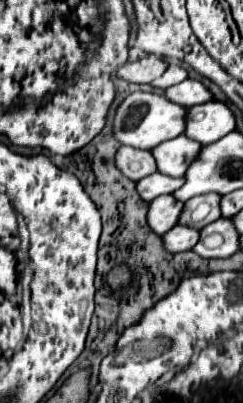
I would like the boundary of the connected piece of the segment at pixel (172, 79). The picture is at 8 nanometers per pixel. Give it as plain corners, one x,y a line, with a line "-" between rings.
171,63
171,65
167,67
167,71
165,71
159,79
155,79
151,85
157,87
157,89
165,89
165,87
177,85
177,83
181,83
181,81
185,81
185,79
187,79
187,71
185,71
181,65

